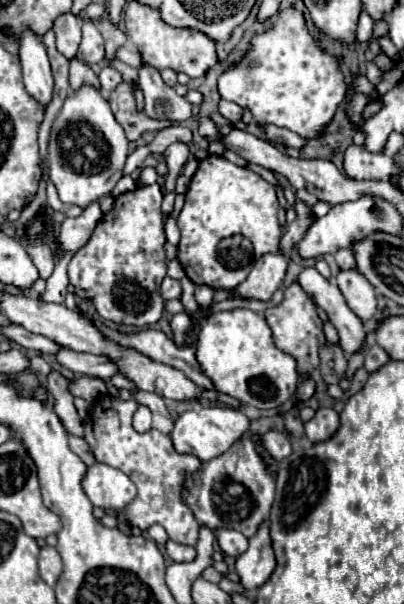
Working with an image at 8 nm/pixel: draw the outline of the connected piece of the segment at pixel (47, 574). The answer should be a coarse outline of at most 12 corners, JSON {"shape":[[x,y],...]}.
{"shape":[[54,547],[38,555],[40,577],[54,587],[62,559]]}

